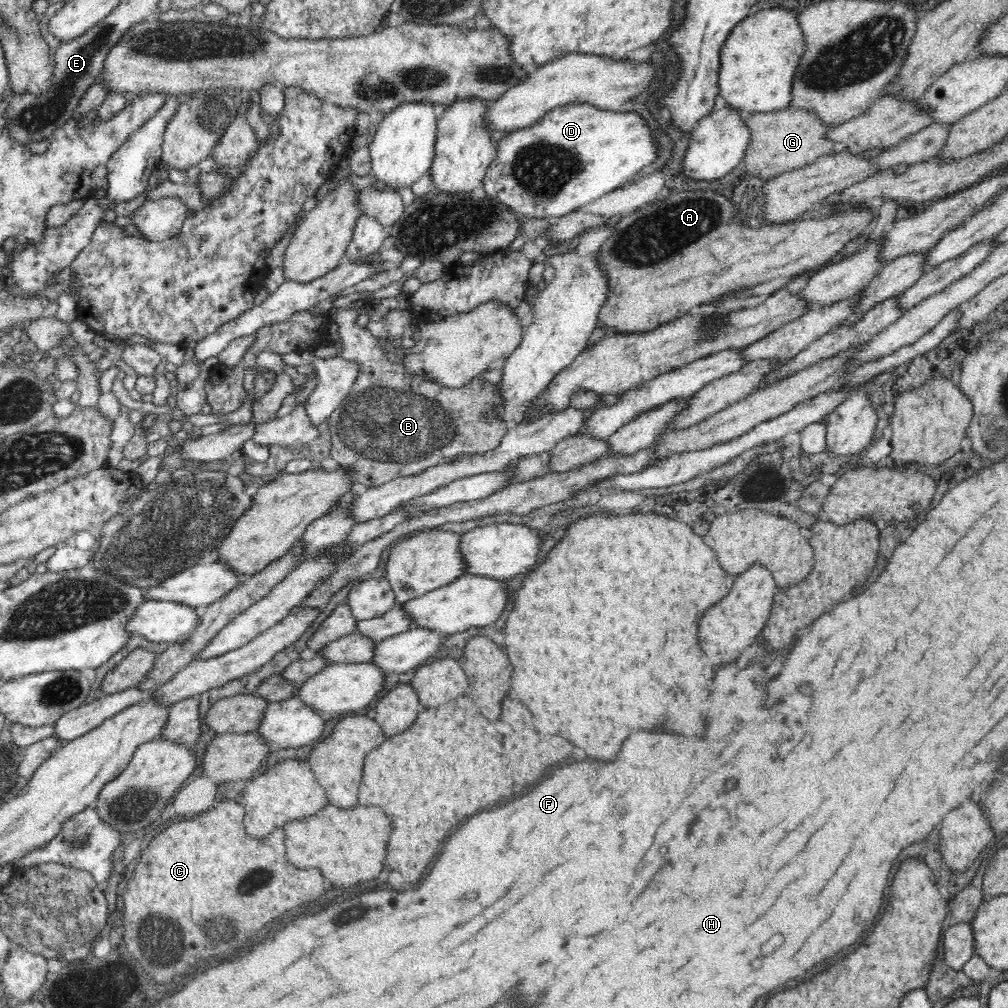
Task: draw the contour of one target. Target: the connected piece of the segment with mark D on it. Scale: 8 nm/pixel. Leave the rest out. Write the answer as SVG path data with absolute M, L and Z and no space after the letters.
M581 103L556 107L549 110L536 123L528 125L526 128L516 129L497 142L496 157L494 162L489 165L483 178L483 187L485 188L487 196L499 200L499 202L505 204L512 212L517 213L518 216L554 220L572 211L578 210L580 206L587 205L593 200L598 200L598 198L608 194L608 192L616 190L616 188L620 188L624 182L628 182L628 178L632 178L632 176L635 176L644 166L648 166L657 156L657 146L650 134L651 129L649 129L644 120L642 120L638 114L632 114L628 108L620 111L600 110L599 108L592 107L591 104Z

